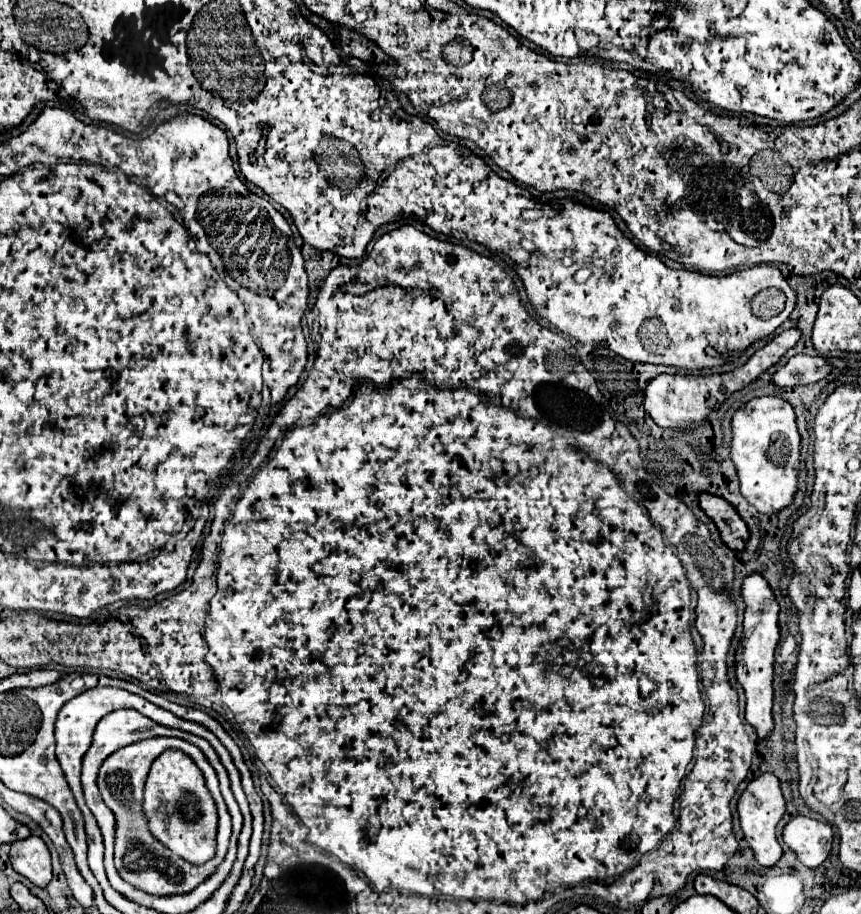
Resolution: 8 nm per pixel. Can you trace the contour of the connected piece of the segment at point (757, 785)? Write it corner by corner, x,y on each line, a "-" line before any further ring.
765,773
765,775
753,779
747,785
745,793
739,797
737,811
739,811
739,819
741,819
741,829
745,833
745,841
753,849
757,863
763,867
773,867
783,855
783,849
781,849
777,835
775,835
777,823
785,813
785,799
783,799
783,793
779,787
779,779
771,773

